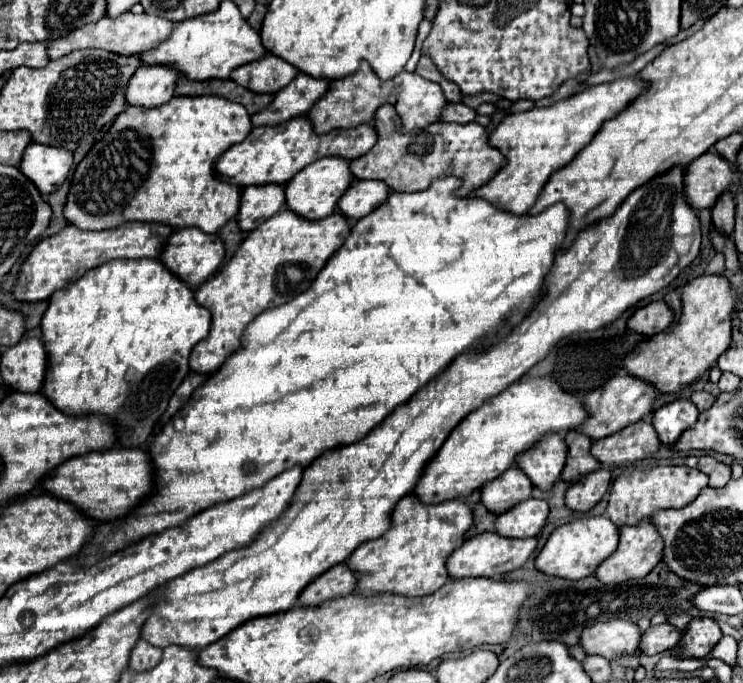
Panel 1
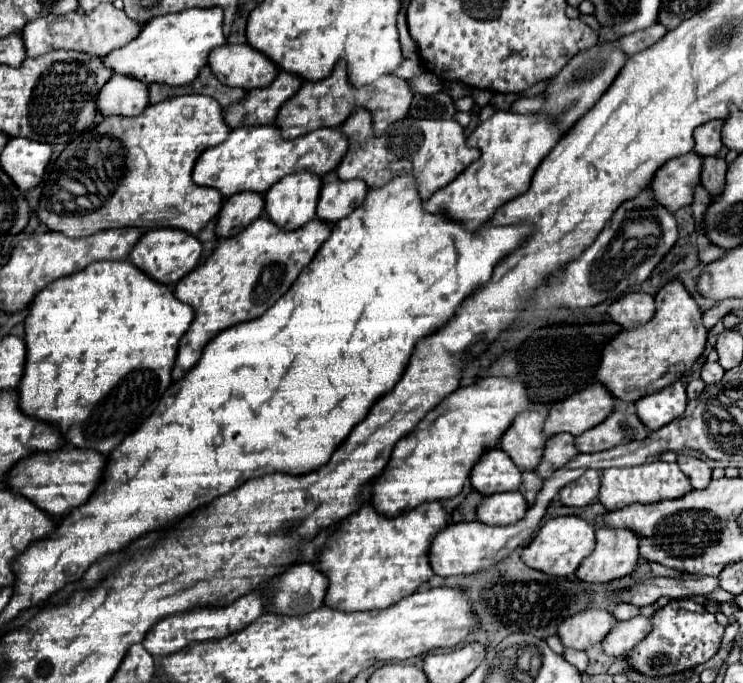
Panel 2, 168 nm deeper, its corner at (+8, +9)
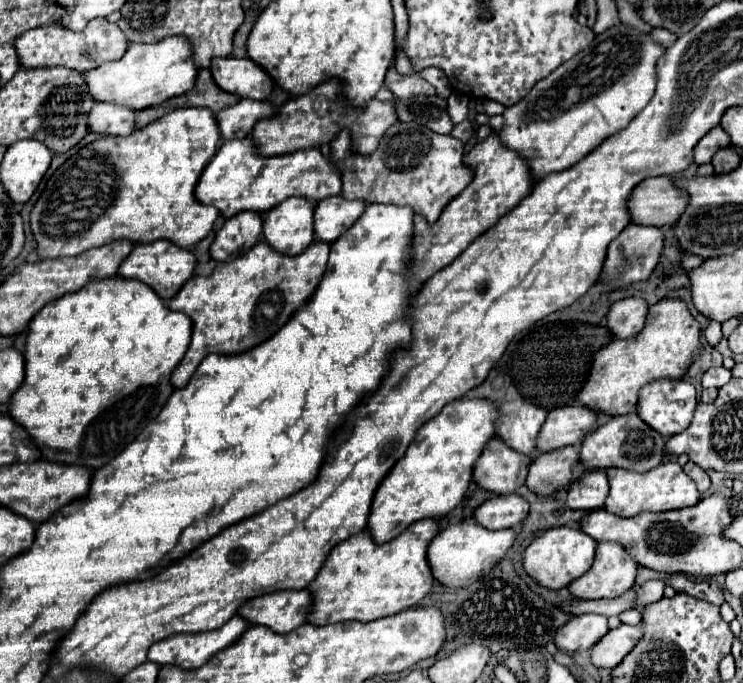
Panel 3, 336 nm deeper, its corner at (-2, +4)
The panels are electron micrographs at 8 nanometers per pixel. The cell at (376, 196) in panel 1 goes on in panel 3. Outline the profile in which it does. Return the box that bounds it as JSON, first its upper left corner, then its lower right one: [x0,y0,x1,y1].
[315,195,363,243]

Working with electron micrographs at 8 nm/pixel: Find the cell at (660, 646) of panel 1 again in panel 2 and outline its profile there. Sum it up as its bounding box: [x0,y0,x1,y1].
[603,616,651,656]

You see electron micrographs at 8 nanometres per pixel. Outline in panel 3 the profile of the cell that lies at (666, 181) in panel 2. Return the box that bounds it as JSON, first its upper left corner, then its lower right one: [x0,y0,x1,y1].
[627,177,687,227]

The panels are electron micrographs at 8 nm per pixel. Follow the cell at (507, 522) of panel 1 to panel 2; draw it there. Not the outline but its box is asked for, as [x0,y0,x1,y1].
[477,492,529,526]

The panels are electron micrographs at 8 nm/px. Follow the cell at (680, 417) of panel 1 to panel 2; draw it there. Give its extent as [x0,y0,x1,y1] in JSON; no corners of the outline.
[635,380,687,430]

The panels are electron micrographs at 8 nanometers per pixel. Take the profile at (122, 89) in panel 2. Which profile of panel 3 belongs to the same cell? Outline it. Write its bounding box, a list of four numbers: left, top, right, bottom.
[87,103,135,135]

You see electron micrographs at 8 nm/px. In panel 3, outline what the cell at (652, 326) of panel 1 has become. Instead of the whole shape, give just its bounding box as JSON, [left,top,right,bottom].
[607,297,649,339]

